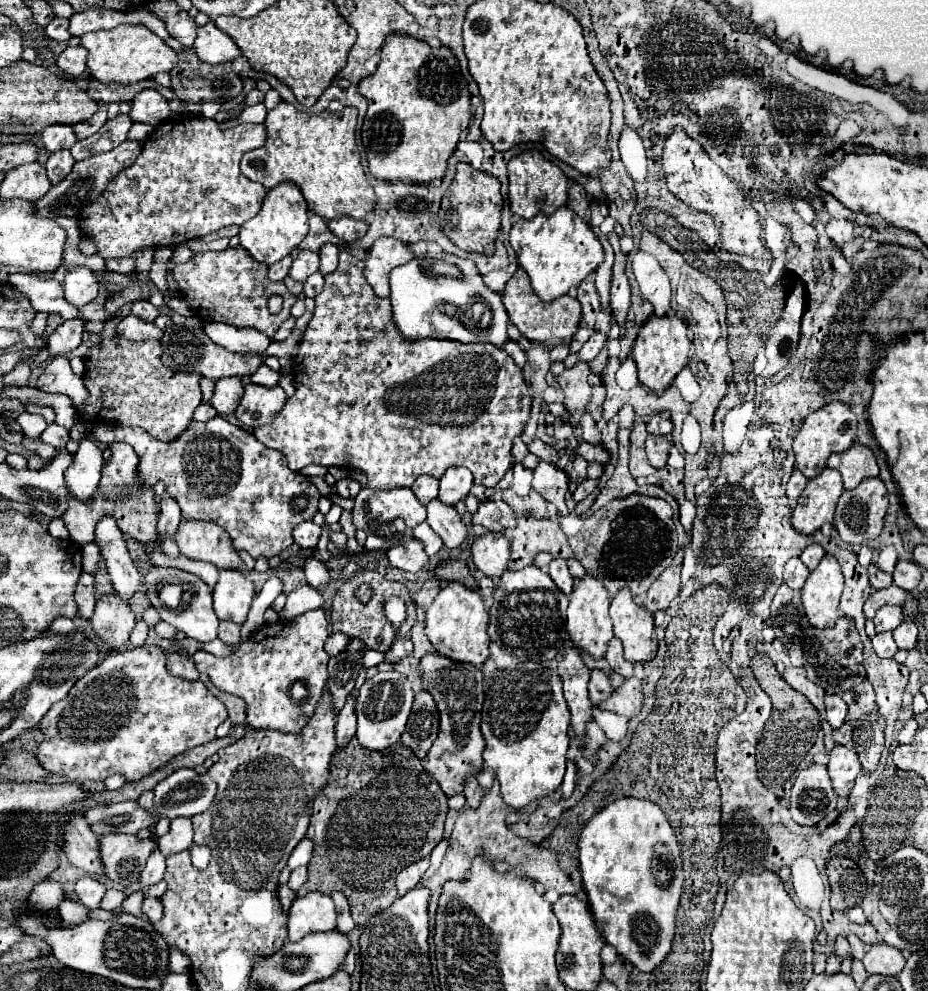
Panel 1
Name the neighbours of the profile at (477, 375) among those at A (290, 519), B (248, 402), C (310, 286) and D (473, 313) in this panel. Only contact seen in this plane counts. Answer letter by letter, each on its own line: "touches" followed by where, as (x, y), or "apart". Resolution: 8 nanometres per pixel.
A: touches (274, 449)
B: touches (273, 418)
C: touches (322, 288)
D: touches (436, 337)

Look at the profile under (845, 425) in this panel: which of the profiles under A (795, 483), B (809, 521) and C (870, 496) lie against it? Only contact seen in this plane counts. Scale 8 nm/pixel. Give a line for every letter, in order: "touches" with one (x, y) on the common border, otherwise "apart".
A: touches (802, 473)
B: touches (819, 474)
C: apart

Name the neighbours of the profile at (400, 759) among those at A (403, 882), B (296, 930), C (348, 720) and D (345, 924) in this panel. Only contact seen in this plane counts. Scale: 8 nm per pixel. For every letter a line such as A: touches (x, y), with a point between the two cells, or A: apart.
A: touches (406, 867)
B: touches (312, 891)
C: touches (346, 745)
D: touches (347, 903)

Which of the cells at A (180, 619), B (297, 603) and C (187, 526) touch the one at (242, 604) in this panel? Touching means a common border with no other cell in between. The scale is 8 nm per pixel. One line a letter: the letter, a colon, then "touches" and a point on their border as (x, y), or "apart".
A: touches (213, 608)
B: apart
C: touches (232, 569)

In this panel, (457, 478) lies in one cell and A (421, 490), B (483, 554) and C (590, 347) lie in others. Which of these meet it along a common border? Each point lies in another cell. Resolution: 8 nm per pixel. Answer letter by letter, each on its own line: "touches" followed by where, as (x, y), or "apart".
A: touches (438, 489)
B: apart
C: apart

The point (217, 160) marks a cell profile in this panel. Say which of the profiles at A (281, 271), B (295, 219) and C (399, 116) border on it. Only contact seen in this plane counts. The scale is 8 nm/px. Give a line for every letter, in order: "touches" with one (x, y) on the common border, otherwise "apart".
A: apart
B: touches (257, 212)
C: apart

